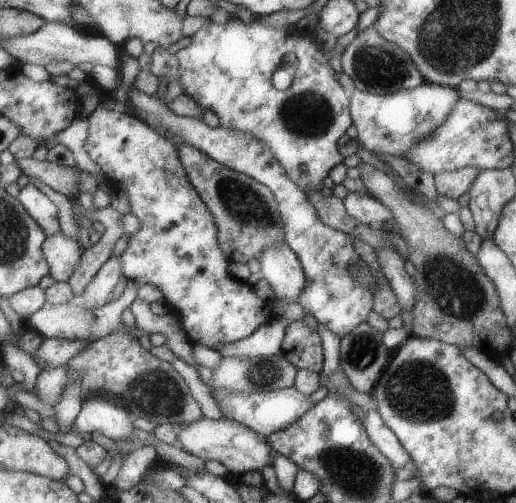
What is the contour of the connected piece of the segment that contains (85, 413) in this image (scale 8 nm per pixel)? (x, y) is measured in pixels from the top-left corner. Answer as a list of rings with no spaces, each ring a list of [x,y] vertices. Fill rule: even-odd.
[[[108,396],[83,400],[83,408],[73,420],[73,426],[80,432],[96,432],[115,442],[130,440],[136,429],[129,418],[130,411],[112,405],[111,399],[108,404],[104,397]]]

